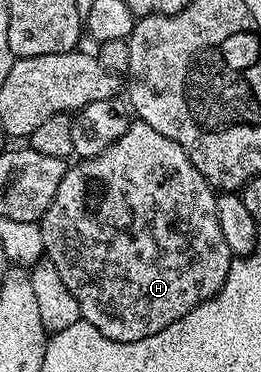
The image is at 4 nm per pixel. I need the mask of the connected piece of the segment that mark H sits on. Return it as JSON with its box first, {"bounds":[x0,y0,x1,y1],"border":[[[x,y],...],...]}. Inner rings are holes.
{"bounds":[40,120,235,343],"border":[[[134,120],[127,131],[107,151],[103,151],[94,157],[86,157],[70,164],[63,175],[63,183],[59,183],[59,191],[55,191],[55,199],[51,207],[40,219],[40,227],[43,237],[44,256],[55,265],[63,283],[67,285],[67,290],[71,291],[81,312],[80,320],[91,323],[95,331],[107,335],[107,339],[112,341],[122,341],[131,343],[139,339],[147,339],[163,327],[171,327],[179,319],[183,319],[195,307],[199,307],[205,301],[210,301],[223,287],[223,283],[229,274],[229,266],[233,264],[235,258],[227,247],[227,239],[223,239],[223,230],[219,227],[219,211],[217,210],[218,194],[213,186],[199,175],[199,171],[187,159],[183,147],[167,135],[159,135],[155,127],[147,127],[147,123]]]}

